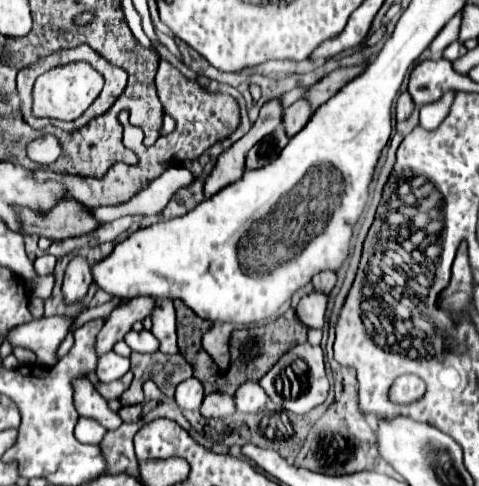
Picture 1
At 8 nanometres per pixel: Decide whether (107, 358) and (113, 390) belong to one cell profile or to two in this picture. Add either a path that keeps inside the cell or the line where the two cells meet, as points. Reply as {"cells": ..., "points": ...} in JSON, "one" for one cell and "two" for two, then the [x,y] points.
{"cells":"two","points":[[99,382],[111,383],[112,381],[117,381],[118,379],[121,379],[126,373],[131,372]]}

